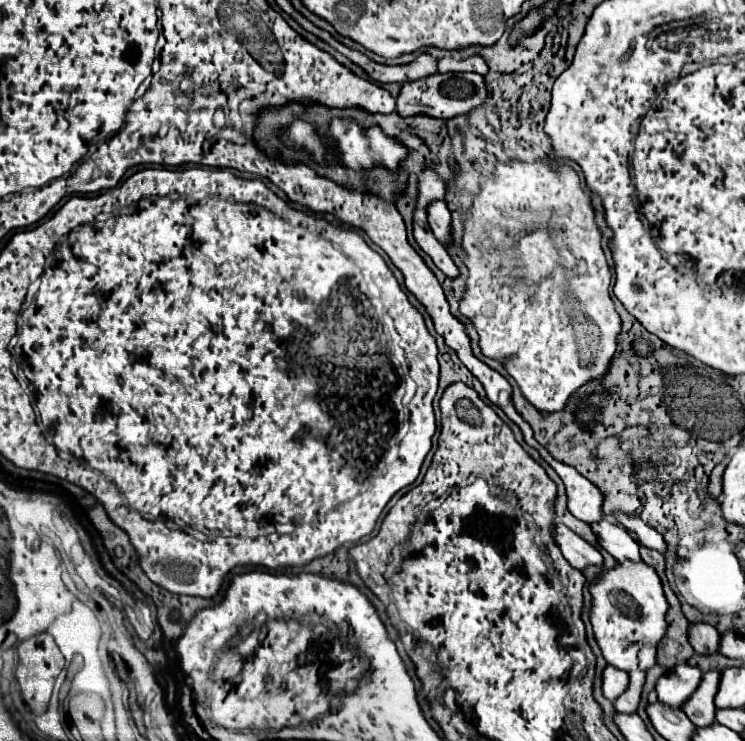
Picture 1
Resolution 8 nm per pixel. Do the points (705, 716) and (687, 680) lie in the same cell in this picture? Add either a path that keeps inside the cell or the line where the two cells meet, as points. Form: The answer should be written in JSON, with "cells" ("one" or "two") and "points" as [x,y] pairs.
{"cells":"two","points":[[681,708],[691,697],[691,694],[695,693],[704,673]]}

